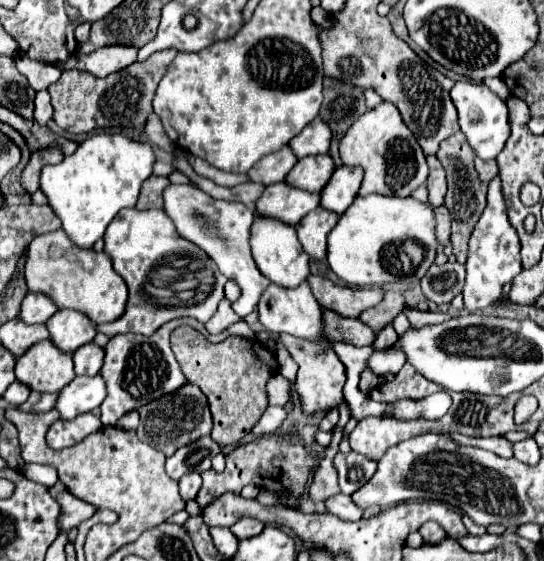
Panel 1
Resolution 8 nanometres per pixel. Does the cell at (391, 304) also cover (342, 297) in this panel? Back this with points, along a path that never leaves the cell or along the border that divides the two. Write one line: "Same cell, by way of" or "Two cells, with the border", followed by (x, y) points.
Two cells, with the border (358, 318), (363, 310), (372, 308), (381, 302), (385, 290)

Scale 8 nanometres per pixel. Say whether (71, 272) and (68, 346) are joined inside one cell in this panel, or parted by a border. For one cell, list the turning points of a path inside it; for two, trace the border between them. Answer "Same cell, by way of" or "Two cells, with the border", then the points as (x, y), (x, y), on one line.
Two cells, with the border (58, 309), (71, 309), (77, 310), (77, 312), (82, 312), (83, 314), (85, 314), (85, 316), (87, 316), (87, 318), (90, 318), (96, 325)

